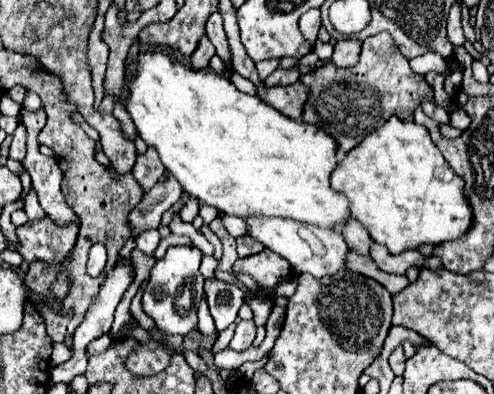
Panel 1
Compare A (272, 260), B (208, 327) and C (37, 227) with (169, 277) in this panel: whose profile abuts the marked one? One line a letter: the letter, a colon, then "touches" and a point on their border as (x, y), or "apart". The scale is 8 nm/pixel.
A: apart
B: touches (196, 314)
C: apart

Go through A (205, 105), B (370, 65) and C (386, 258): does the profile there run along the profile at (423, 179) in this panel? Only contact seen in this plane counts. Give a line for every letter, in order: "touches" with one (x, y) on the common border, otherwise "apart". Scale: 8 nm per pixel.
A: touches (339, 191)
B: touches (373, 130)
C: touches (390, 251)

